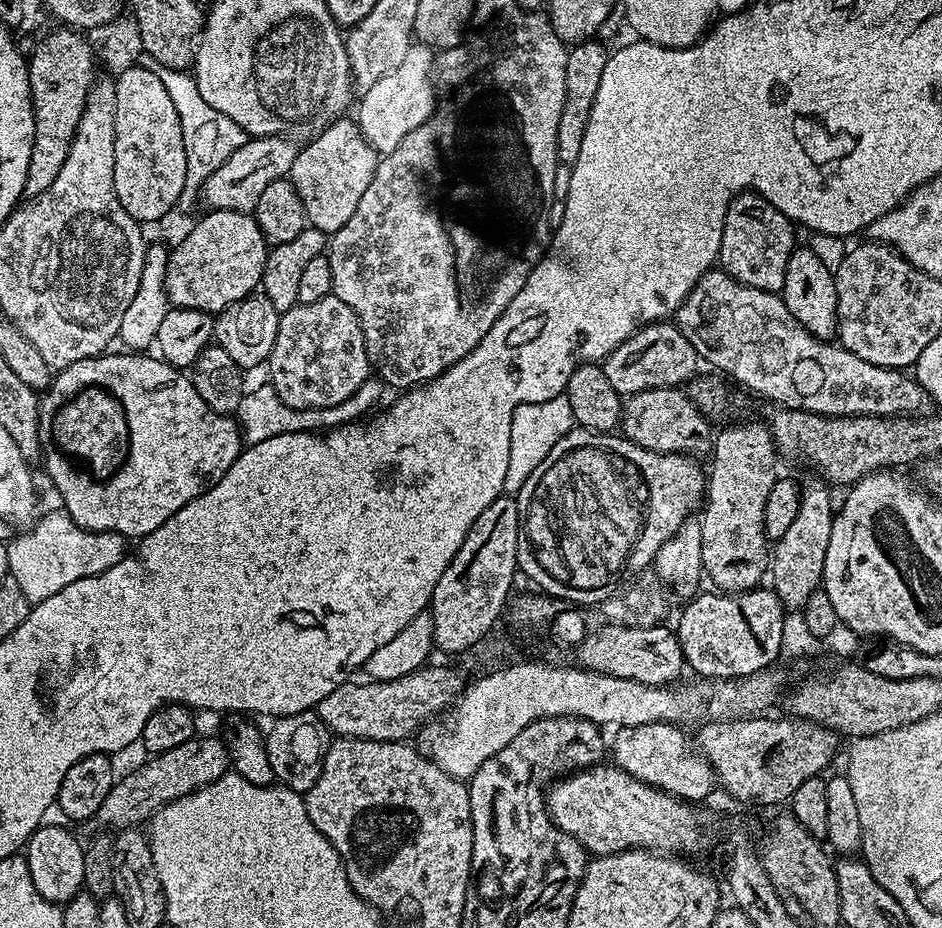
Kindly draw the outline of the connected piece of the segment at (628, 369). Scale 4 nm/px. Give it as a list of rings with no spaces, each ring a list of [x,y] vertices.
[[[653,322],[637,328],[635,334],[608,355],[602,362],[602,367],[610,386],[614,386],[621,397],[627,398],[635,392],[651,388],[679,387],[697,371],[696,364],[698,365],[698,357],[694,346],[690,344],[688,336],[681,334],[677,325]]]

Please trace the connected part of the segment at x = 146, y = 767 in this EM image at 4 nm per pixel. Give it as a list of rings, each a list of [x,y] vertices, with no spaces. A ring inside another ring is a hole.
[[[197,735],[191,740],[182,742],[182,746],[174,746],[174,750],[157,752],[141,768],[128,772],[112,785],[110,794],[106,794],[106,802],[96,811],[95,823],[105,824],[108,830],[123,830],[143,825],[160,808],[164,808],[172,800],[182,798],[223,776],[229,771],[228,745],[219,735]]]

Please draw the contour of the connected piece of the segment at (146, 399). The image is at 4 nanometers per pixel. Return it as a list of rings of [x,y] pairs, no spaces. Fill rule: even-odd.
[[[101,354],[93,356],[91,360],[74,362],[74,366],[66,366],[55,373],[52,383],[39,397],[40,451],[46,456],[48,452],[48,476],[56,483],[57,490],[64,492],[63,511],[72,521],[78,522],[78,526],[91,532],[116,532],[121,538],[128,538],[128,536],[139,538],[149,536],[154,530],[158,530],[158,526],[162,526],[162,522],[166,522],[166,518],[170,518],[175,512],[182,510],[182,506],[186,506],[186,502],[198,498],[212,484],[216,484],[218,478],[222,478],[222,474],[226,474],[226,470],[230,470],[230,466],[242,451],[240,425],[232,416],[223,416],[210,410],[210,406],[206,406],[206,402],[202,402],[198,390],[194,390],[191,379],[181,369],[176,368],[173,364],[167,364],[162,358],[157,358],[155,355],[153,355],[154,357],[148,356],[152,354],[108,355]]]

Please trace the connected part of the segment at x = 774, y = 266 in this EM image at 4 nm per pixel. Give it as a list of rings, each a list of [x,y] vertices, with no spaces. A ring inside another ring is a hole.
[[[745,190],[734,197],[726,210],[726,222],[722,226],[722,246],[718,257],[719,267],[738,284],[745,284],[763,292],[783,293],[786,262],[790,262],[792,249],[798,244],[795,230],[797,231],[793,221],[788,220],[786,214],[779,212],[769,200],[762,198],[757,192]]]

